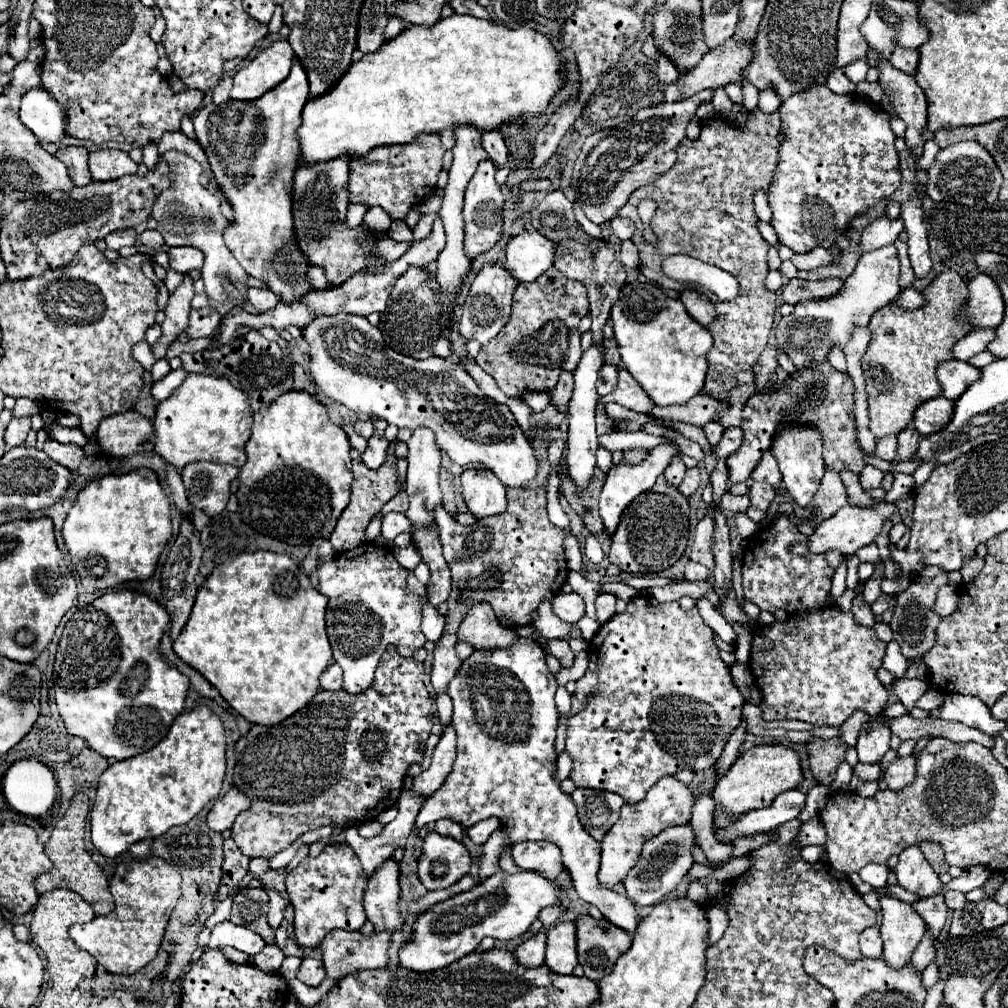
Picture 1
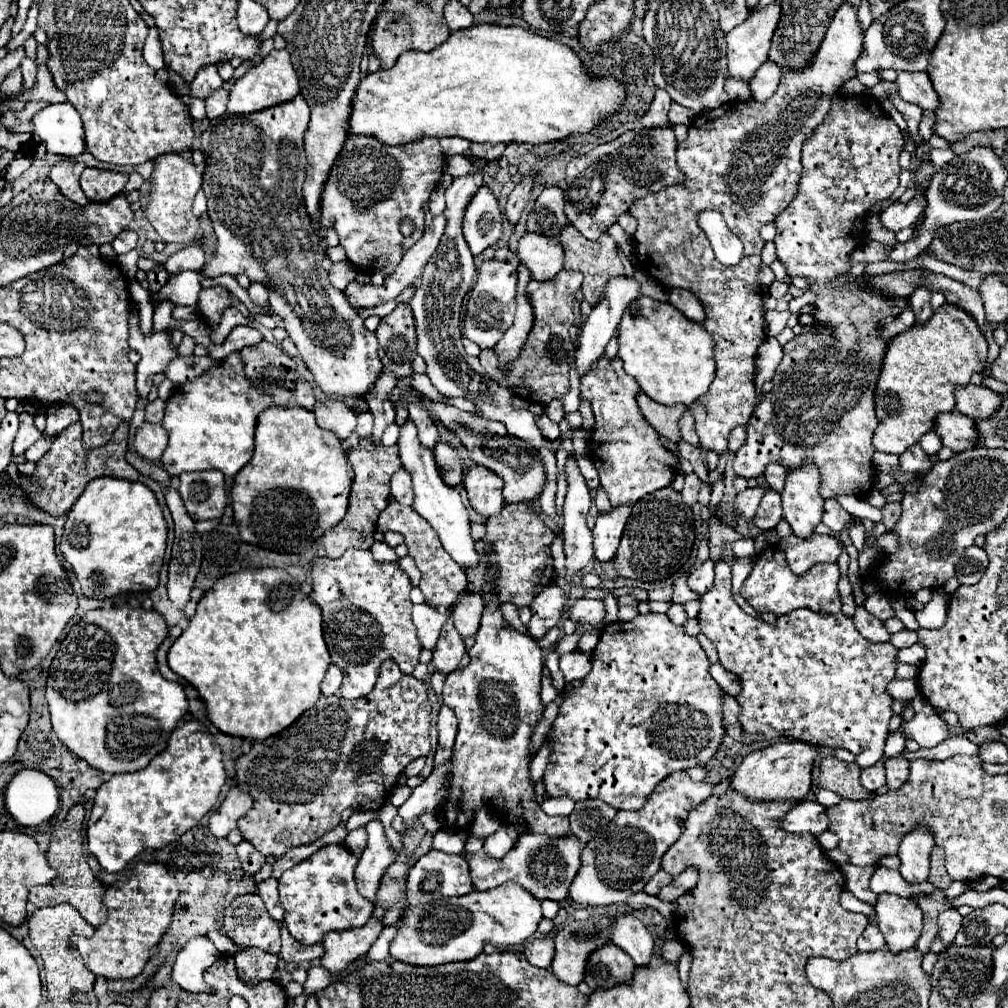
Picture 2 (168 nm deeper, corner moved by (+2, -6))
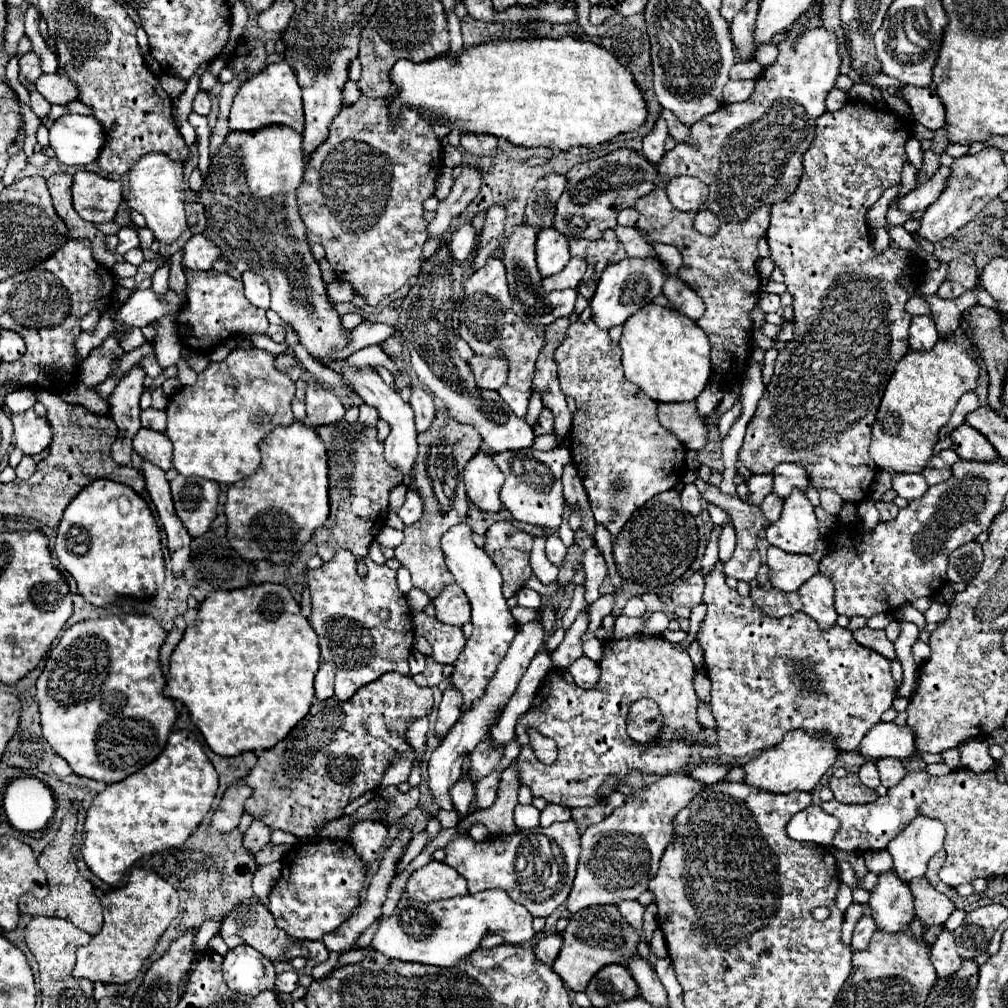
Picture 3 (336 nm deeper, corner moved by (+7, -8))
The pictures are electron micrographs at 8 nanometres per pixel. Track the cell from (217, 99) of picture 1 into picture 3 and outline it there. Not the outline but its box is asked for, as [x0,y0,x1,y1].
[193,92,211,116]

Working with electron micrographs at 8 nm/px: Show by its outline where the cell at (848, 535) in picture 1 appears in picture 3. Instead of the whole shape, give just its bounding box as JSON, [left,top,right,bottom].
[765,538,825,592]

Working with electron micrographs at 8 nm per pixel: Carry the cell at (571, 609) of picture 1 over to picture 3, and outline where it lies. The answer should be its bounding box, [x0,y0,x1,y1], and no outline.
[589,594,615,632]

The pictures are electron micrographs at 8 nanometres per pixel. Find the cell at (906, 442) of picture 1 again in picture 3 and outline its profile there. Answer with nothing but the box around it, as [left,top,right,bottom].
[921,456,953,486]

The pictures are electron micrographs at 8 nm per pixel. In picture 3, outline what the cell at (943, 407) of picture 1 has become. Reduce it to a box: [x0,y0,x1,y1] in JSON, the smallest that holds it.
[951,424,997,462]

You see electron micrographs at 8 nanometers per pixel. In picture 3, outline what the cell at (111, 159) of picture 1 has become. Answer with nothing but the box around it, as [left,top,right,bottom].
[71,170,123,224]

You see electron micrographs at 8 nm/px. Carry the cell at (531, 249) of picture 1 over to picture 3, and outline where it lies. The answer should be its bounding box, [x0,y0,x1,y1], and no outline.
[537,228,569,276]

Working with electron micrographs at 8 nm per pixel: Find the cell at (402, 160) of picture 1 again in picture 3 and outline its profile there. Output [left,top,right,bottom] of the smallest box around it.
[297,96,441,306]

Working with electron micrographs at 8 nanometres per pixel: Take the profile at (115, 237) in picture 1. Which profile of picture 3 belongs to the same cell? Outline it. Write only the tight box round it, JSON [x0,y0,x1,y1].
[117,228,139,254]

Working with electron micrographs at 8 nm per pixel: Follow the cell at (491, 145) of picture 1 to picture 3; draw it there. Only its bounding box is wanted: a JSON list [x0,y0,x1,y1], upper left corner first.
[461,132,499,156]

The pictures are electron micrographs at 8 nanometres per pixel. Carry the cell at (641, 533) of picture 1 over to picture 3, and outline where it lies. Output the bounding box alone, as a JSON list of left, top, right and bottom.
[613,490,697,588]

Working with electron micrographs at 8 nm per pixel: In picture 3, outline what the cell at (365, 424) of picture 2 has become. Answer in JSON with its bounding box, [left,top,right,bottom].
[359,404,379,426]

